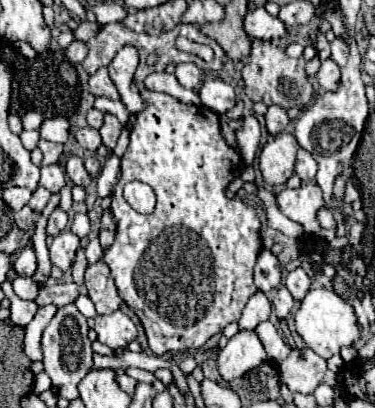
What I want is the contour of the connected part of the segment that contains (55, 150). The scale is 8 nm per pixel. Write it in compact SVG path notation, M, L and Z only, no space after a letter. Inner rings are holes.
M41 141L41 143L39 143L39 149L43 151L43 165L57 163L57 161L59 161L59 157L63 155L63 145L57 145L57 143Z

